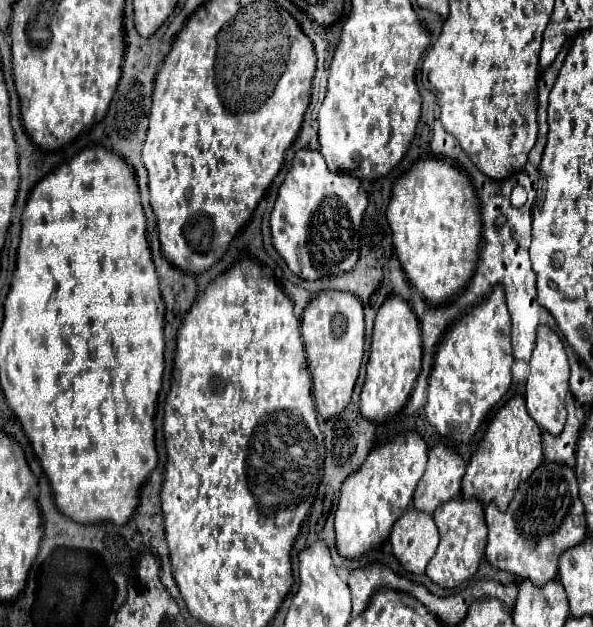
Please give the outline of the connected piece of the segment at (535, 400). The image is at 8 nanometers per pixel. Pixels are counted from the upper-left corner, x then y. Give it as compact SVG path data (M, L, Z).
M540 327L536 333L536 347L530 359L530 377L526 381L526 405L532 419L546 431L558 435L566 423L566 395L568 395L570 365L564 353L564 345L550 327Z

